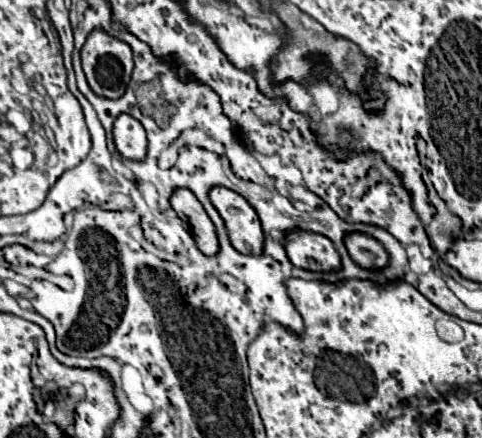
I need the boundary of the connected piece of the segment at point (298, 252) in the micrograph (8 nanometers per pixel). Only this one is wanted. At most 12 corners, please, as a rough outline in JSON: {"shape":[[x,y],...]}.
{"shape":[[289,229],[285,251],[301,269],[341,267],[335,245],[319,233]]}

